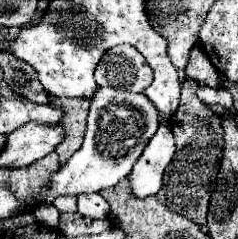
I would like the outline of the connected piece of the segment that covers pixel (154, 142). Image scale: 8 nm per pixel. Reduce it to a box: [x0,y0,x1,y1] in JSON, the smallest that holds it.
[129,123,175,199]

